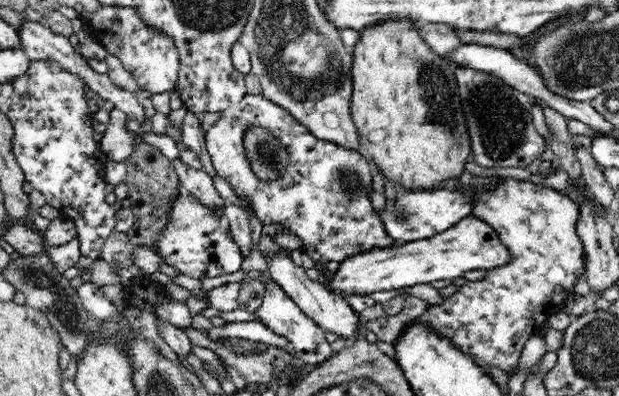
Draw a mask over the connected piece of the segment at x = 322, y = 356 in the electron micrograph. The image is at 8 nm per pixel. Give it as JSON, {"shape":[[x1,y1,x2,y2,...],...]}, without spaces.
{"shape":[[263,277,263,282,266,292,261,306,255,312,261,317,263,324,273,333,287,338,295,348,295,355,303,363,320,365,322,362,329,360,334,352,331,350,327,339,325,339,324,330,317,326,271,277]]}

